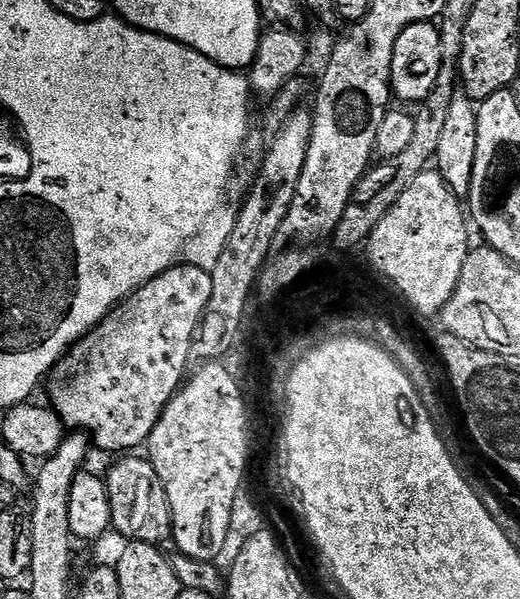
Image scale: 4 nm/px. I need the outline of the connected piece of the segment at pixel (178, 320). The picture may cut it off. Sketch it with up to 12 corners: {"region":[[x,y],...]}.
{"region":[[184,262],[53,369],[52,411],[137,450],[177,395],[213,273]]}

